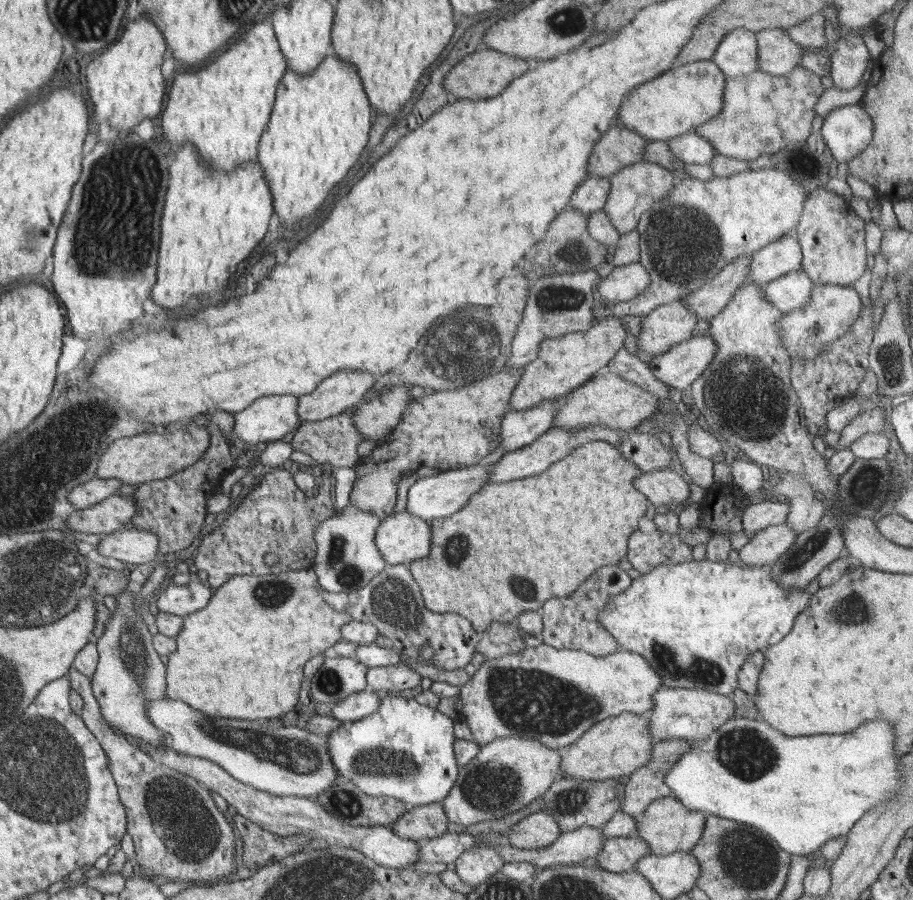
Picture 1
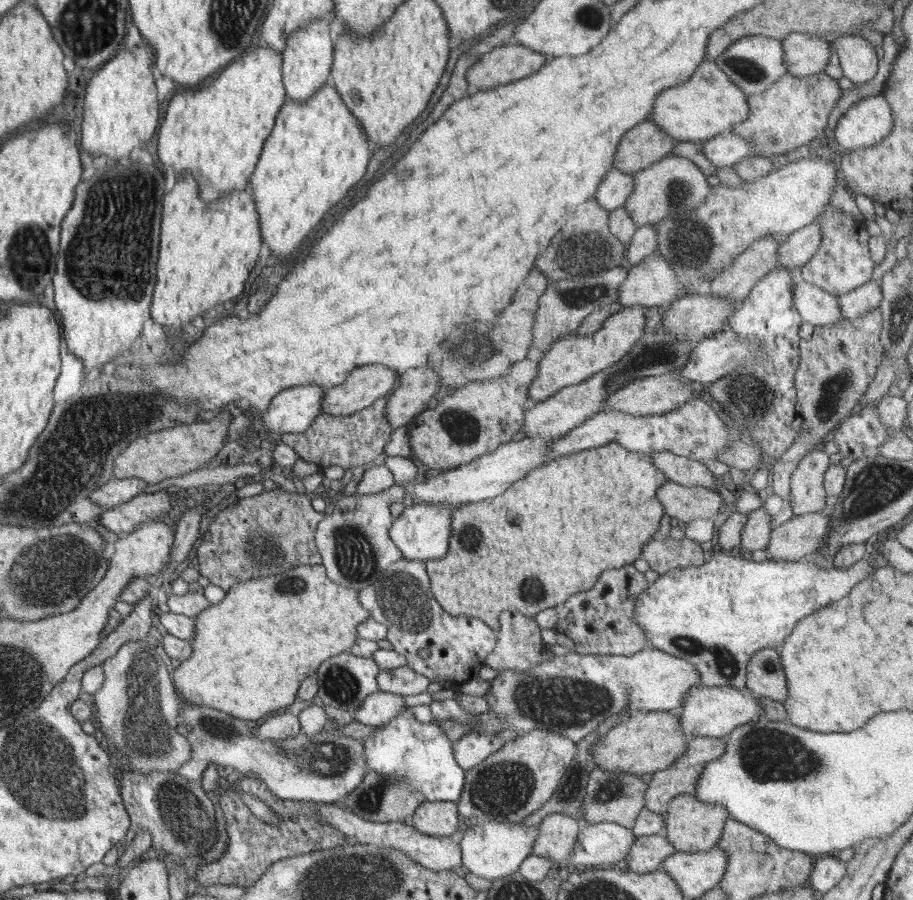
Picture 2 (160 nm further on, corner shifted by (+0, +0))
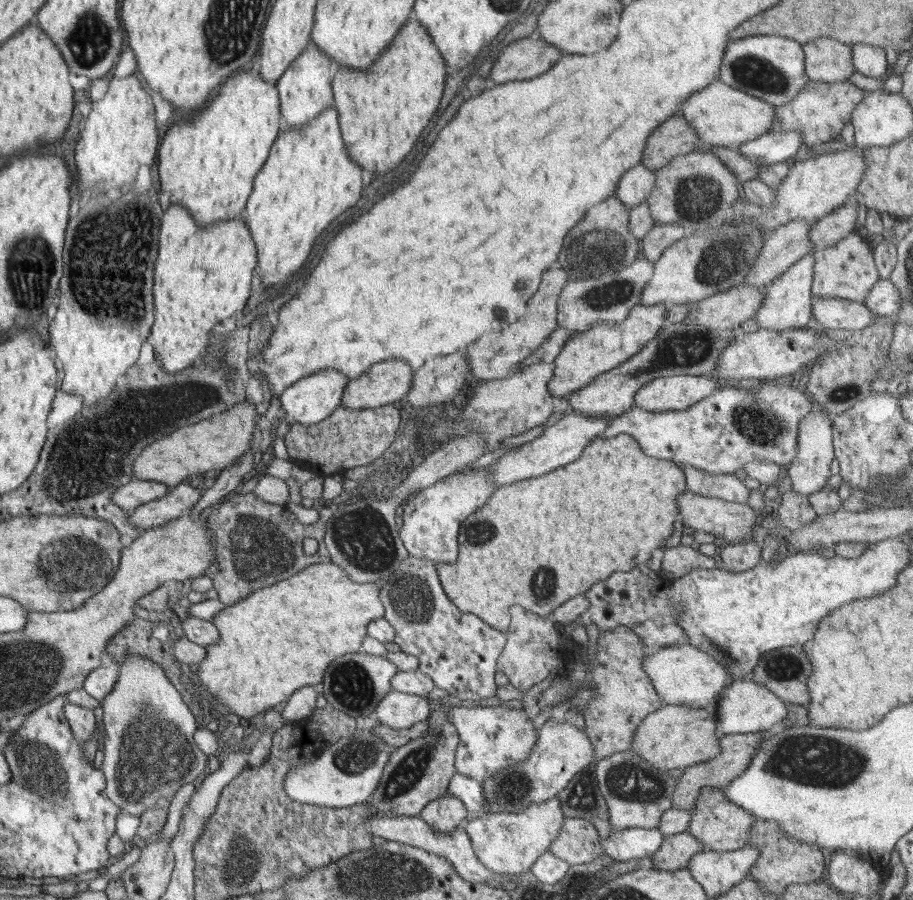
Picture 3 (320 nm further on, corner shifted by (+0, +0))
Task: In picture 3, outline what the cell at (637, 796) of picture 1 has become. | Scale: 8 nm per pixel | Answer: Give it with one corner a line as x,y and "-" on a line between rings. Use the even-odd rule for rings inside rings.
763,731
757,733
728,734
719,737
719,745
721,746
719,751
721,753
718,756
687,767
684,773
678,776
677,786
675,786
671,800
673,806
680,810
691,810
695,807
695,802
697,802
703,788
724,788
730,784
731,780
734,780
748,768
753,756
755,756
755,752
757,752
757,748
761,746
763,738
765,738

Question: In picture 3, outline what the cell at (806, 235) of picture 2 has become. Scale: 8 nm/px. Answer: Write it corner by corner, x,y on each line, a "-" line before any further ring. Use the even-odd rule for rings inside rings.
840,206
834,212
818,220
818,223
812,226
808,233
808,240
813,244
813,250
834,247
838,241
854,233
856,223
862,220
863,209
863,206

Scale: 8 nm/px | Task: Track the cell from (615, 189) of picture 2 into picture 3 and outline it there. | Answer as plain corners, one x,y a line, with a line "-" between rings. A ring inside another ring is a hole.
638,164
621,176
614,197
618,197
628,208
632,208
646,203
654,187
655,171

